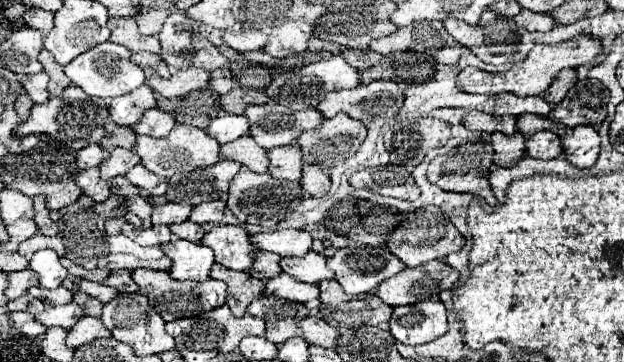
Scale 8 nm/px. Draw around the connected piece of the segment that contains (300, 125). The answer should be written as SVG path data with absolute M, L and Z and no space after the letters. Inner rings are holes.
M275 102L263 106L247 106L245 116L249 118L253 138L267 150L293 144L305 130L319 128L323 124L323 114L319 114L315 108L293 112L291 108Z

